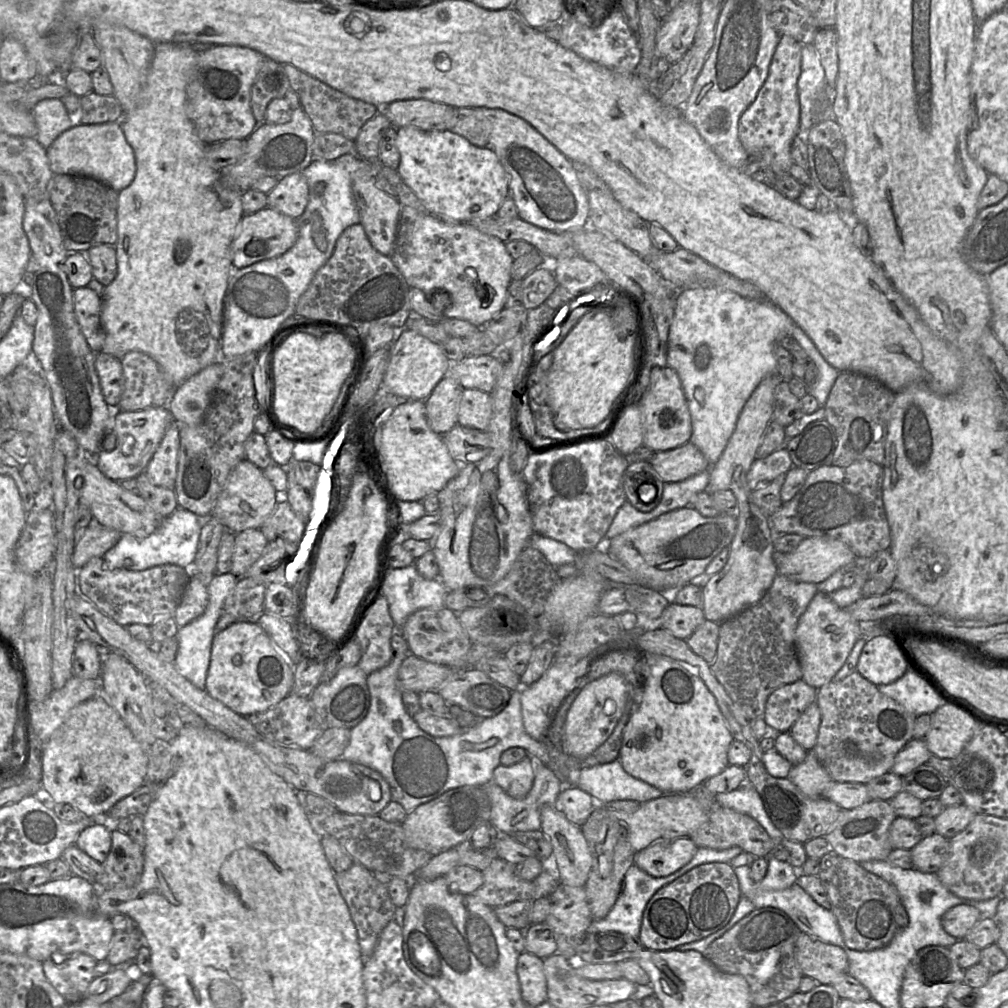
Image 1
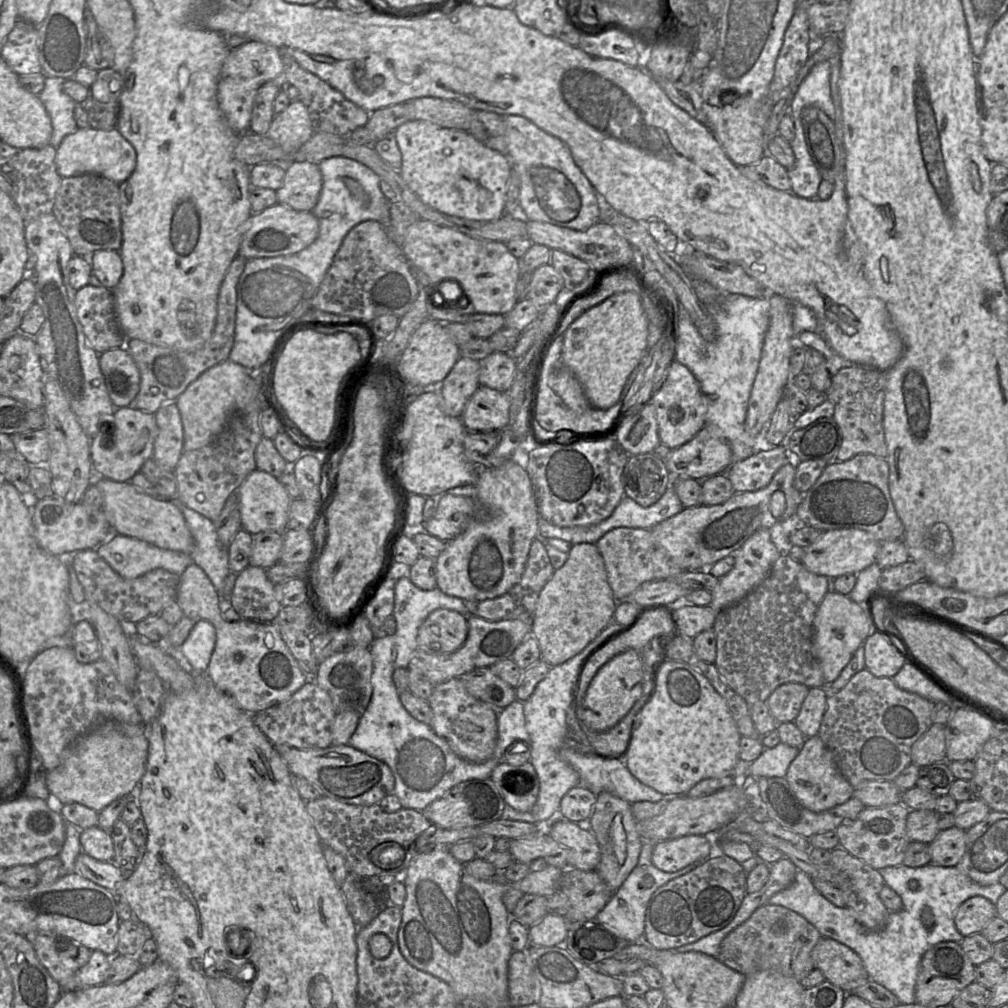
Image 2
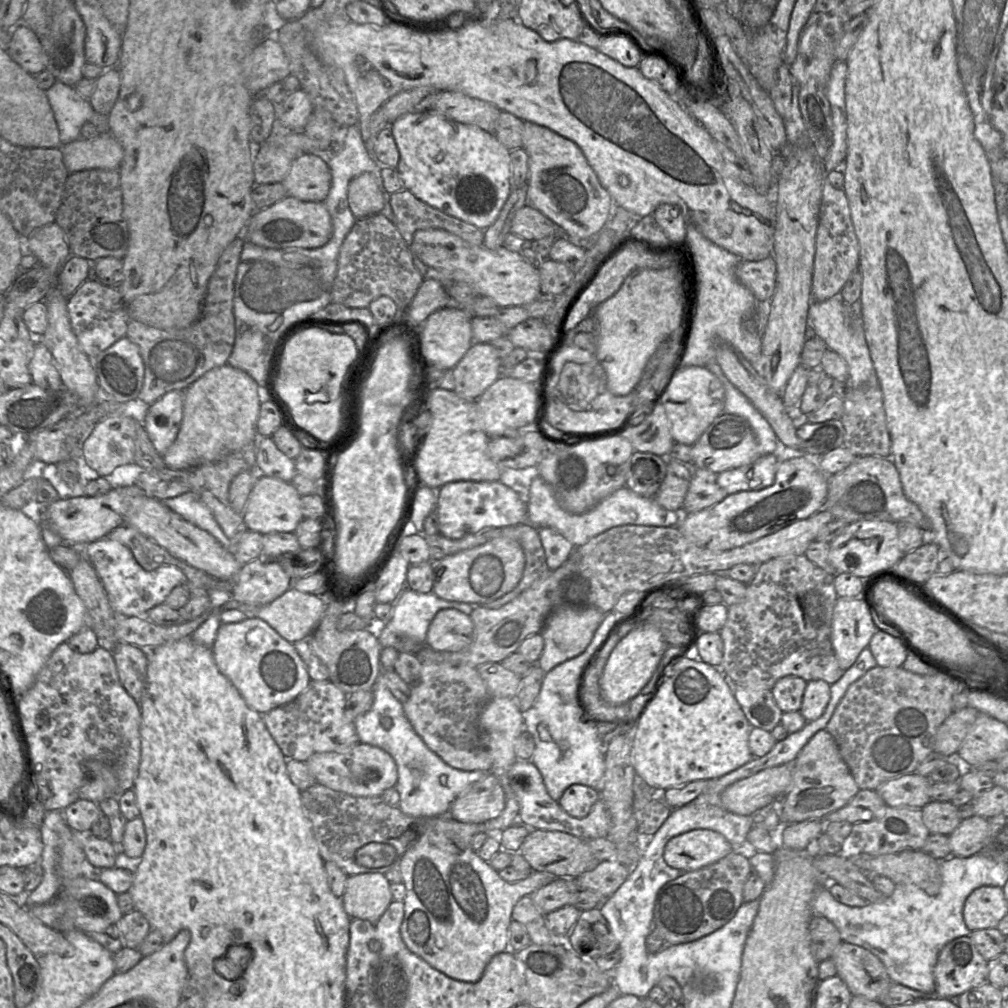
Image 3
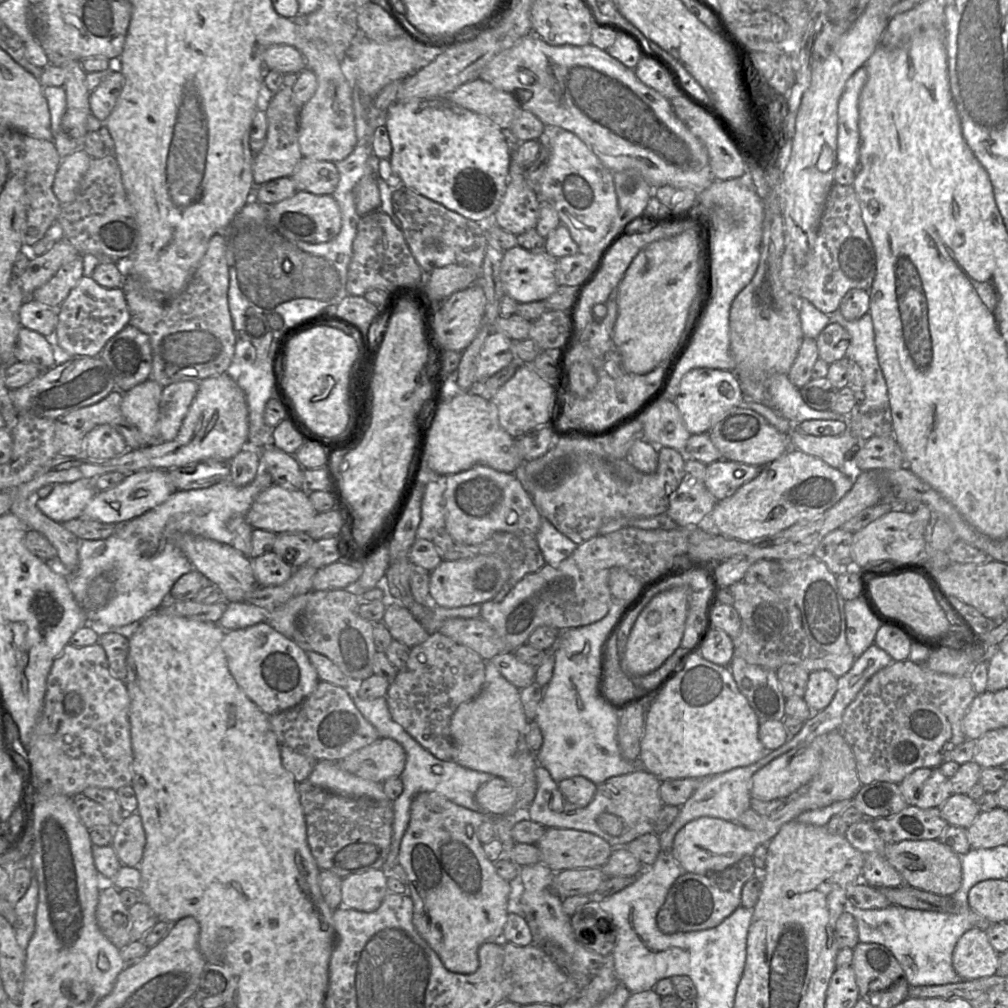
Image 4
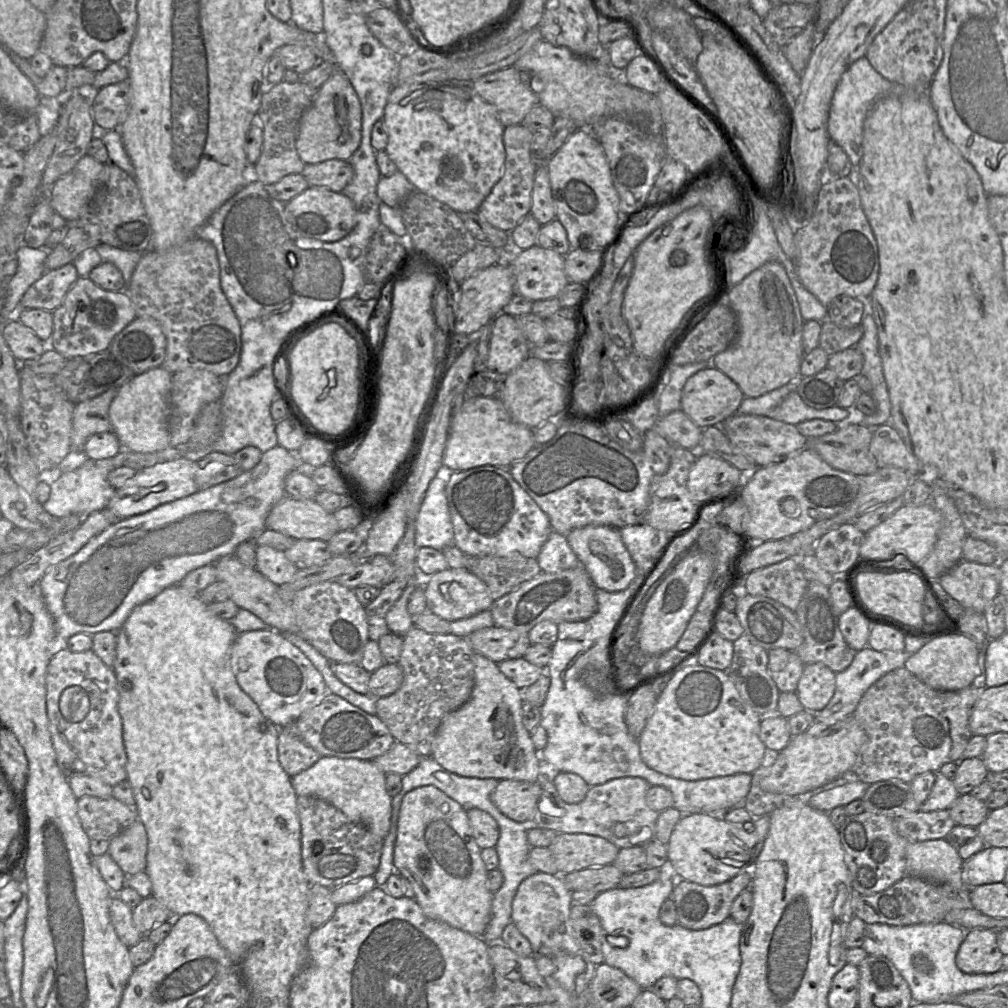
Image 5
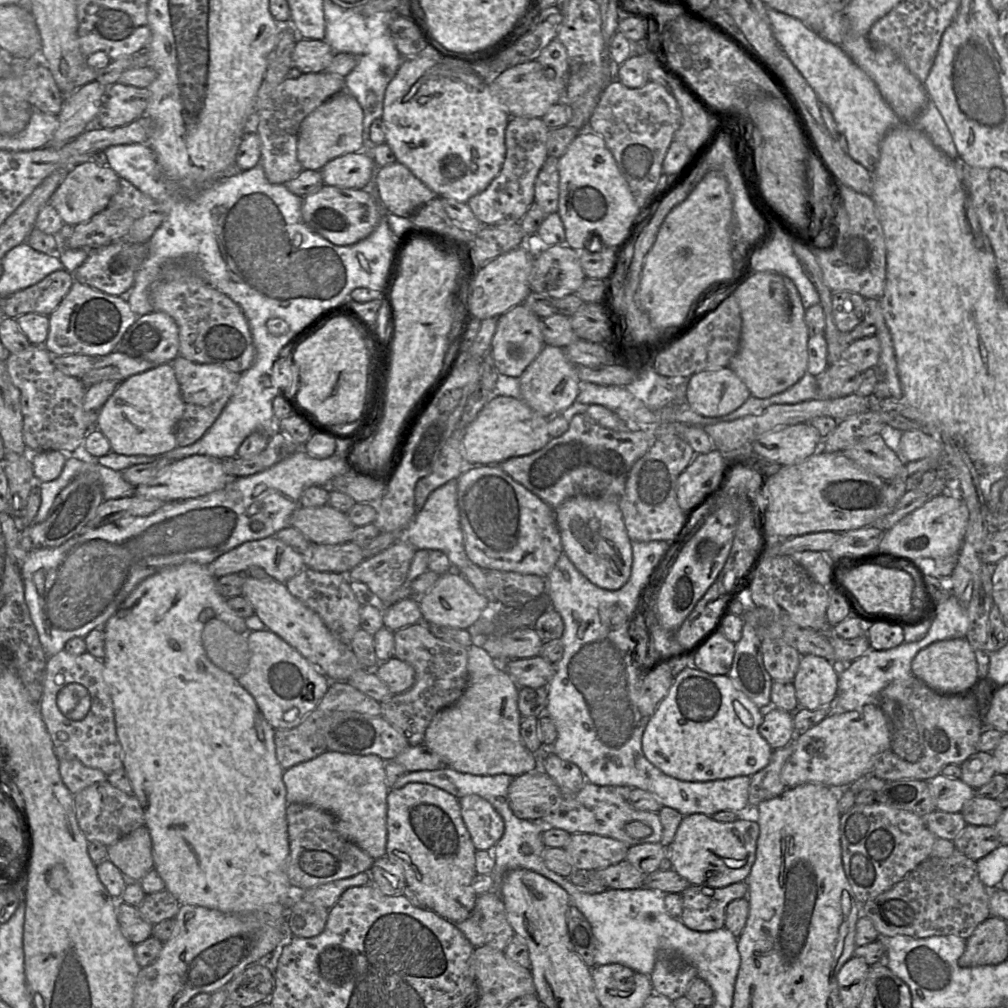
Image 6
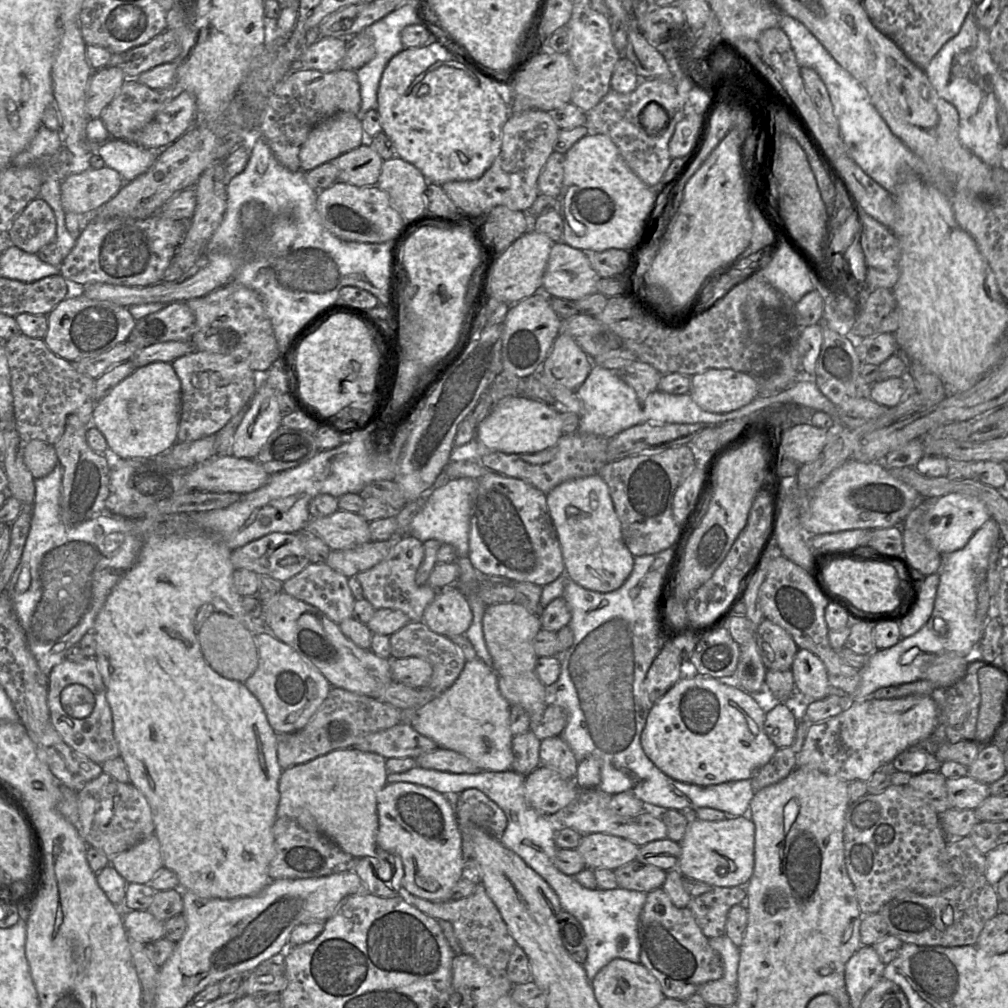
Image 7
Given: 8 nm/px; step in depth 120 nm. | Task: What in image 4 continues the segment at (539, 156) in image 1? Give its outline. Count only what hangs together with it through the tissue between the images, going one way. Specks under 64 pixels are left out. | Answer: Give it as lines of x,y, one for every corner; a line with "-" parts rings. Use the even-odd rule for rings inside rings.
546,127
545,135
543,138
546,138
547,144
549,144
550,159
545,169
545,172
542,176
542,179
540,181
538,190
534,190
534,191
537,192
537,195
540,198
540,202
549,202
552,204
552,206
554,207
554,209
556,210
559,216
561,224
564,225
568,229
572,239
578,244
580,251
587,252
587,253
595,253
596,255
597,251
599,250
600,242
607,235
610,229
610,226
618,212
618,201
617,201
617,195
615,192
613,172
611,172
602,164
602,162
598,159
598,157
580,138
578,138
575,134
569,131
566,131
564,129
548,129

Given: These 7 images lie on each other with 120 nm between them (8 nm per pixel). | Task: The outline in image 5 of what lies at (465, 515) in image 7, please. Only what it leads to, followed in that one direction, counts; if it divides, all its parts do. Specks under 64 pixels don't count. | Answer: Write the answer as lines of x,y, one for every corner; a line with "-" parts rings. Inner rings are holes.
437,475
429,484
416,519
415,545
442,551
454,545
454,531
446,497
447,475

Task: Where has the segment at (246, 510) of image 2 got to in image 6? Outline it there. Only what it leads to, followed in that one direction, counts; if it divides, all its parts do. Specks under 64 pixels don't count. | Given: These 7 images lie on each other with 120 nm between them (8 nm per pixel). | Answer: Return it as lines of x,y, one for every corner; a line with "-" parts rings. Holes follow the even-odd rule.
328,504
311,508
299,506
290,517
290,526
298,529
310,543
330,545
351,542
352,533
355,529
346,513

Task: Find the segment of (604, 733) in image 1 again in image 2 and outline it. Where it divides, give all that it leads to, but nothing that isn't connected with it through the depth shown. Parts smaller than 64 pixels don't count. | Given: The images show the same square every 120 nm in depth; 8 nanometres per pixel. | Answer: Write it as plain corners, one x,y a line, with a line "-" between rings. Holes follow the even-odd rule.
633,649
619,654
607,662
599,669
596,676
589,685
586,694
578,706
576,706
576,696
573,702
573,709
581,725
595,732
603,732
613,728
633,707
635,702
643,693
643,668
642,659
639,653

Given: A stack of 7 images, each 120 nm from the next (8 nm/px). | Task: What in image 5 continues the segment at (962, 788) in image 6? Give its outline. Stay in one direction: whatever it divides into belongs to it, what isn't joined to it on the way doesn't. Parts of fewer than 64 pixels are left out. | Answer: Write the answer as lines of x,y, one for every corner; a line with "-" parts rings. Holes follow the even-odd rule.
940,770
917,775
910,786
918,811
922,812
946,810
960,795
952,779
944,776

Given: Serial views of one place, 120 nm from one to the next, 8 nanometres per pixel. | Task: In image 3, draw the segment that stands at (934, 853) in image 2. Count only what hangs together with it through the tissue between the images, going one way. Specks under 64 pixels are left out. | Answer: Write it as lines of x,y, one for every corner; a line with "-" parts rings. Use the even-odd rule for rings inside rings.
977,815
962,819
949,835
951,856
969,857
979,853
988,836
988,819

